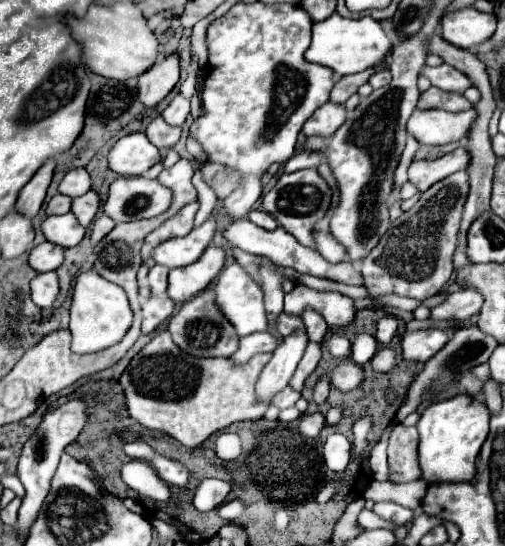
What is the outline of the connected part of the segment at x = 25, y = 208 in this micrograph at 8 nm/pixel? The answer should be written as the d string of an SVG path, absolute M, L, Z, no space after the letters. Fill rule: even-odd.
M50 159L46 165L42 165L42 169L38 169L38 173L28 181L28 185L22 187L18 201L16 201L18 213L22 213L26 217L34 217L40 211L42 201L46 197L46 189L52 179L52 171L54 171L54 159Z

